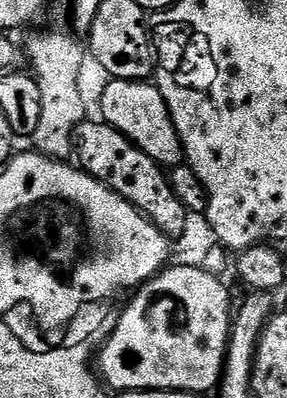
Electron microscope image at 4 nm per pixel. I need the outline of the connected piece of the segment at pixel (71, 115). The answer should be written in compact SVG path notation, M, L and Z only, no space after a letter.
M52 30L49 32L49 34L36 34L33 36L32 39L29 40L28 46L26 45L26 58L27 61L30 63L32 62L32 67L30 67L31 73L34 75L36 79L36 83L38 84L38 88L42 92L42 117L38 120L38 128L34 133L32 133L31 141L33 143L36 142L35 149L39 151L39 153L45 154L48 158L55 158L57 160L68 160L73 157L72 153L72 134L76 131L76 125L78 123L85 121L86 115L84 114L88 110L88 106L86 103L84 103L84 94L82 91L80 91L80 69L84 66L84 54L86 58L86 50L83 45L82 47L79 46L78 43L75 42L74 39L71 38L68 34L63 34L60 30Z

